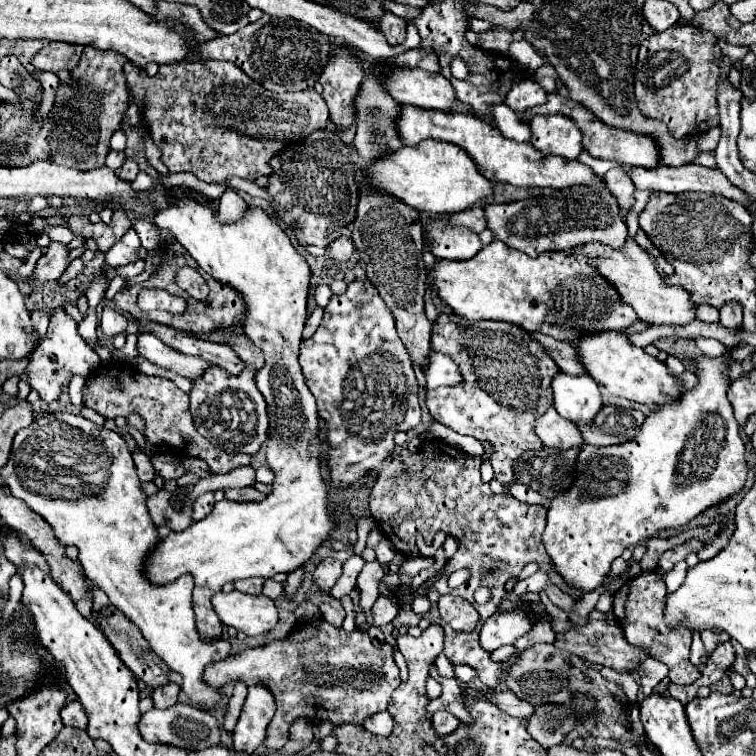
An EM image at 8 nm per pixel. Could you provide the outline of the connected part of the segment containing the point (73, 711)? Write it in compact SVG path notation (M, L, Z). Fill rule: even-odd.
M71 701L61 709L61 717L63 717L63 725L67 727L75 727L79 731L83 731L87 727L87 715L83 713L83 707L79 705L79 701Z

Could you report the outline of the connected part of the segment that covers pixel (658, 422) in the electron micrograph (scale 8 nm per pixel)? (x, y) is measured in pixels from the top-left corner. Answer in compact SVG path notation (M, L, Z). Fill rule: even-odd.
M697 355L691 359L697 367L697 385L683 393L675 403L659 405L653 413L649 413L633 439L609 447L583 445L577 459L577 479L573 487L551 501L551 509L547 511L547 527L543 531L543 545L557 573L571 589L581 593L595 591L603 585L611 563L627 547L645 541L663 529L683 527L709 507L735 497L743 489L749 471L745 461L745 445L727 401L727 389L731 385L727 369L731 355ZM679 453L681 473L677 471Z

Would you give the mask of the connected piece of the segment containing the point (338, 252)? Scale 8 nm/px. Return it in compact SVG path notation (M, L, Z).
M339 237L335 243L331 243L327 247L327 257L335 259L337 263L345 263L345 261L349 261L353 249L355 247L353 247L353 241L349 237Z

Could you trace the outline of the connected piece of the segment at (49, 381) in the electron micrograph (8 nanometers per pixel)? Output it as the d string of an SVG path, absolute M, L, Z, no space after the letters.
M53 309L51 317L49 317L49 327L45 337L41 339L41 343L37 345L29 365L25 367L23 375L27 377L27 383L33 391L39 393L39 397L47 403L55 401L61 393L67 391L67 385L71 381L73 375L91 375L95 369L99 367L99 357L97 353L81 341L81 337L77 335L77 323L61 309Z

